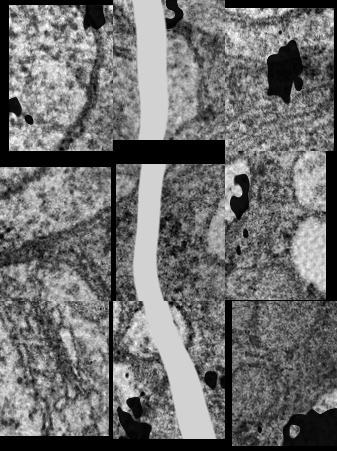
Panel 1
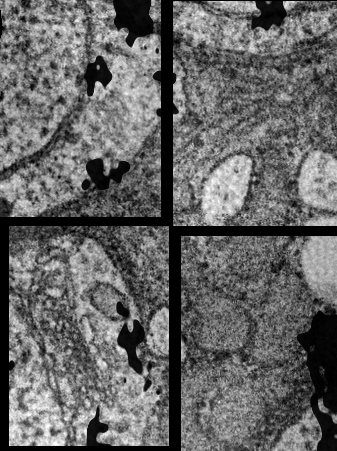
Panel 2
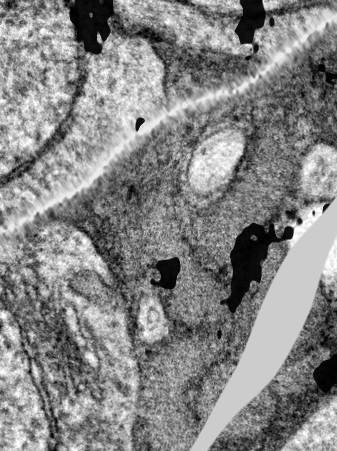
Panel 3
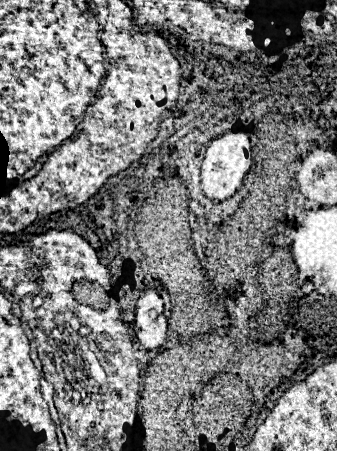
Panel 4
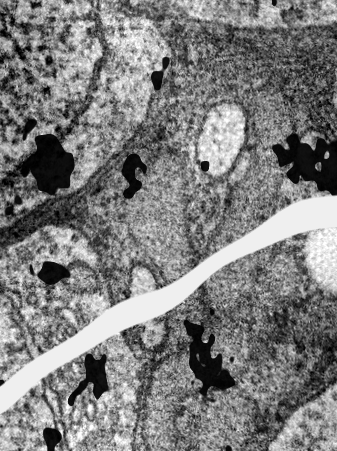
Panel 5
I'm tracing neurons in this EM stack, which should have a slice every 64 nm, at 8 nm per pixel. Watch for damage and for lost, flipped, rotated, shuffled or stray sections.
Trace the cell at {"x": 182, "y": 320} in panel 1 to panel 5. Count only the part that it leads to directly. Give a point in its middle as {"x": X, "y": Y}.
{"x": 143, "y": 287}

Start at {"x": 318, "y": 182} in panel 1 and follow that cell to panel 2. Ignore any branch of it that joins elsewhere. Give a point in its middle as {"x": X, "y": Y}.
{"x": 322, "y": 184}

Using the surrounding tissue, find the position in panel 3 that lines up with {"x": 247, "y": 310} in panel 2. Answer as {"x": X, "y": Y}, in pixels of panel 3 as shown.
{"x": 226, "y": 284}

